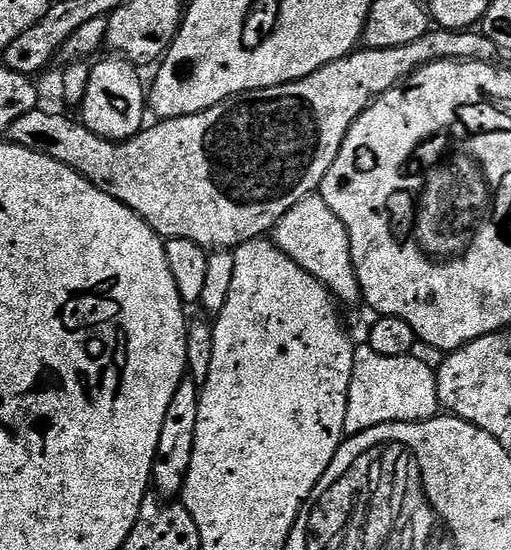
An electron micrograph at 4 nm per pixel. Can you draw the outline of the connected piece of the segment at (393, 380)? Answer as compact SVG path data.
M403 357L385 360L380 363L373 373L368 373L368 365L364 359L357 360L356 368L353 369L348 385L348 406L344 409L344 429L348 437L358 435L370 427L378 427L379 424L388 424L391 421L407 421L410 413L407 413L408 405L416 409L420 401L412 397L408 401L408 381L416 385L420 377L412 373L408 377L408 361Z

